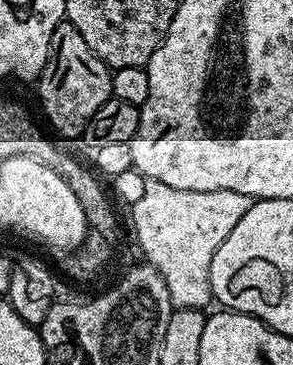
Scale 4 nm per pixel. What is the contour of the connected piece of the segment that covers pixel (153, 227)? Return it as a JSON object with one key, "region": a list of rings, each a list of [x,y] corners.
{"region":[[[148,181],[141,199],[130,206],[131,221],[135,224],[135,237],[143,248],[146,260],[165,279],[169,287],[172,306],[180,309],[202,309],[212,304],[211,264],[213,255],[217,255],[217,247],[225,243],[229,231],[241,223],[241,215],[249,211],[253,203],[249,195],[241,195],[241,191],[177,191],[177,187],[165,187],[165,183]]]}

